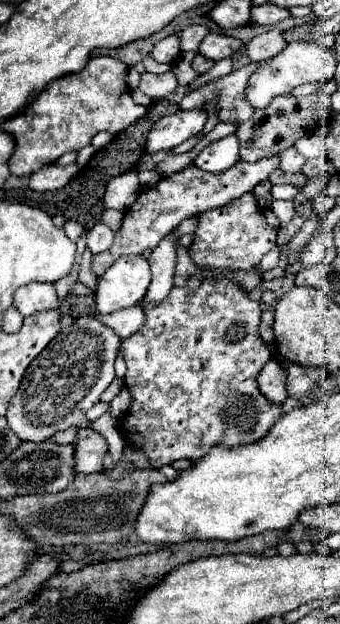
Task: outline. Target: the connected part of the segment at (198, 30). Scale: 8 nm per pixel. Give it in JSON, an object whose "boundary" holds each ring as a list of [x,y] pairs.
{"boundary":[[[189,25],[181,31],[179,39],[181,39],[181,51],[197,51],[201,39],[209,33],[207,27],[203,25]]]}

